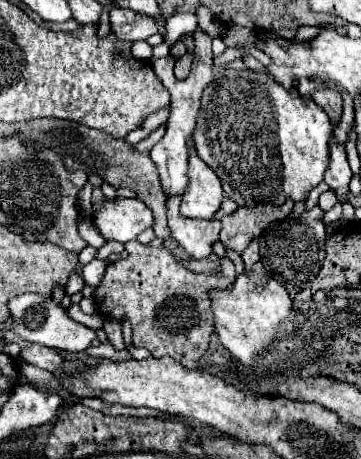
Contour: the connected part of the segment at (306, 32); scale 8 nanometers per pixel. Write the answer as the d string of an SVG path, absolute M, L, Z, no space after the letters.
M299 27L297 31L297 37L291 39L291 43L305 43L305 41L311 41L315 35L319 35L321 29L317 27Z

